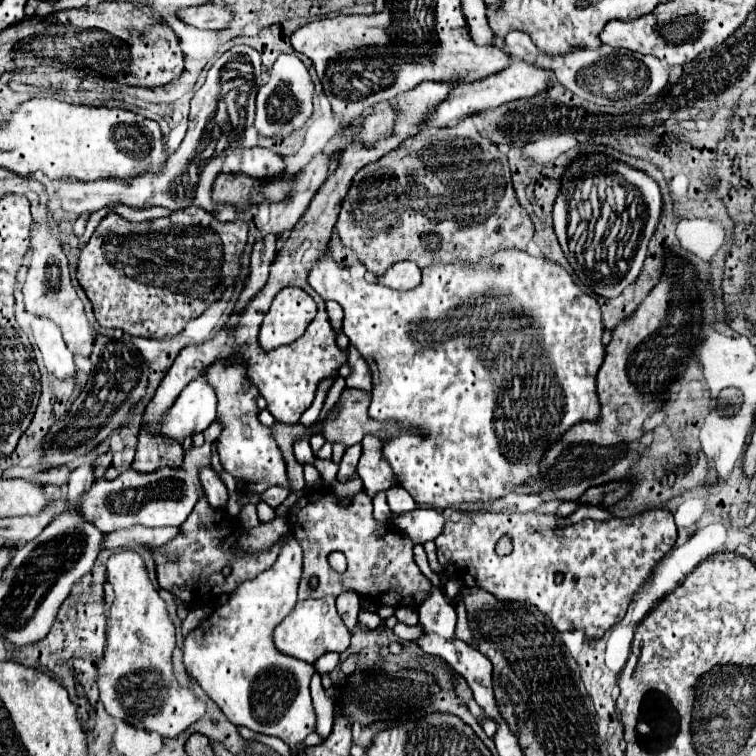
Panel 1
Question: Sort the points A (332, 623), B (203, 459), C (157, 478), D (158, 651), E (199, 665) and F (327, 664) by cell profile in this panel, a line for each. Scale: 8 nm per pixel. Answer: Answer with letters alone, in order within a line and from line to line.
A
B C
D
E
F

